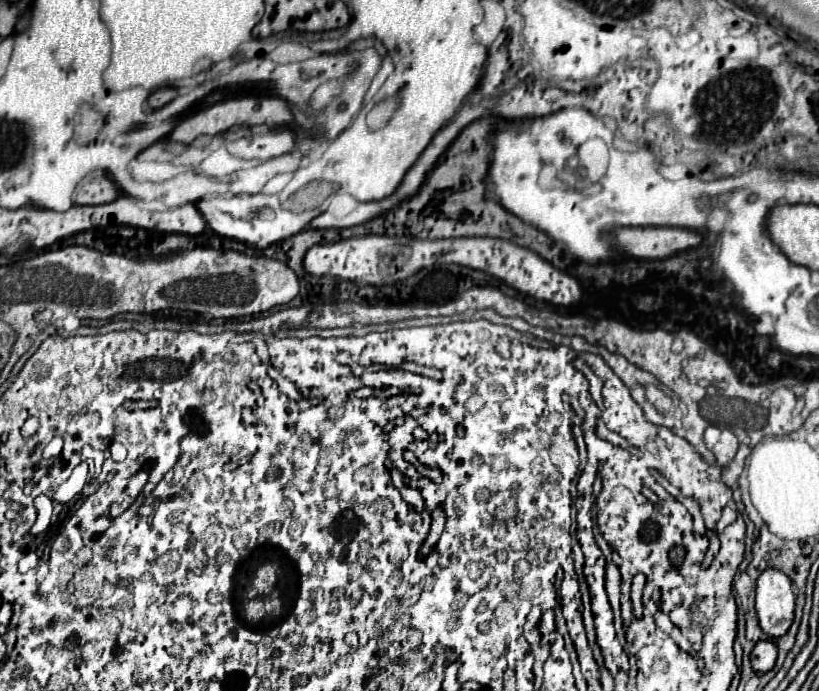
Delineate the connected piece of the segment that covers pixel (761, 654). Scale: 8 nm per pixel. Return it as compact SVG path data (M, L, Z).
M772 640L758 642L752 650L752 668L754 668L754 672L764 674L764 672L772 670L774 664L776 664L776 658L778 658L778 650L776 650L776 644Z

